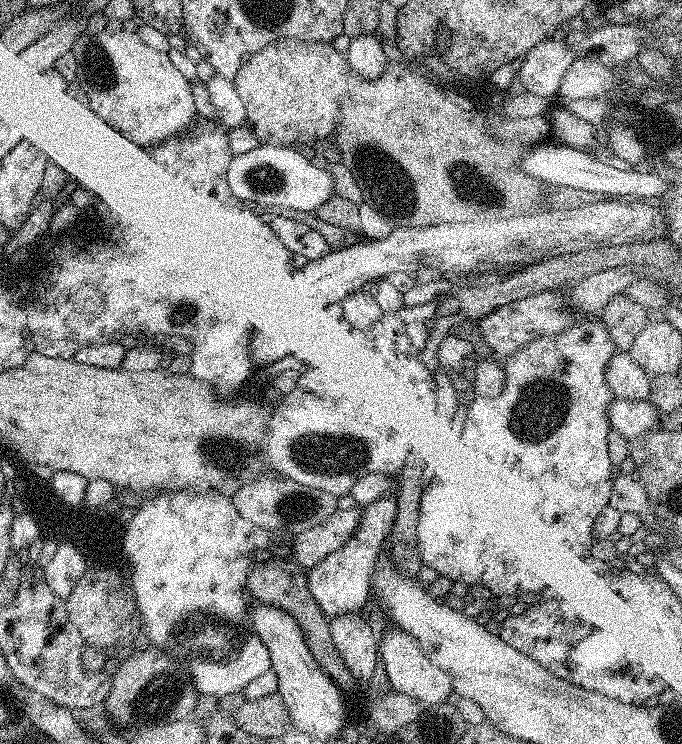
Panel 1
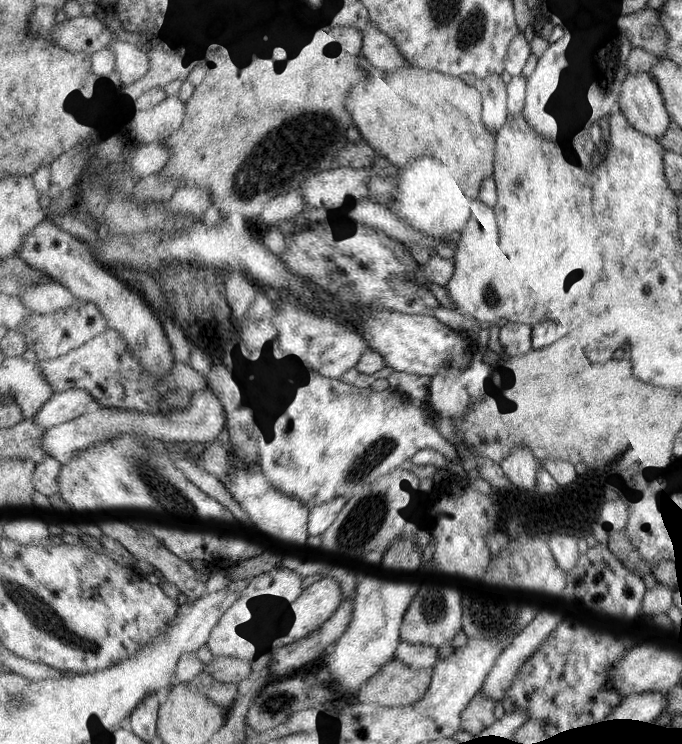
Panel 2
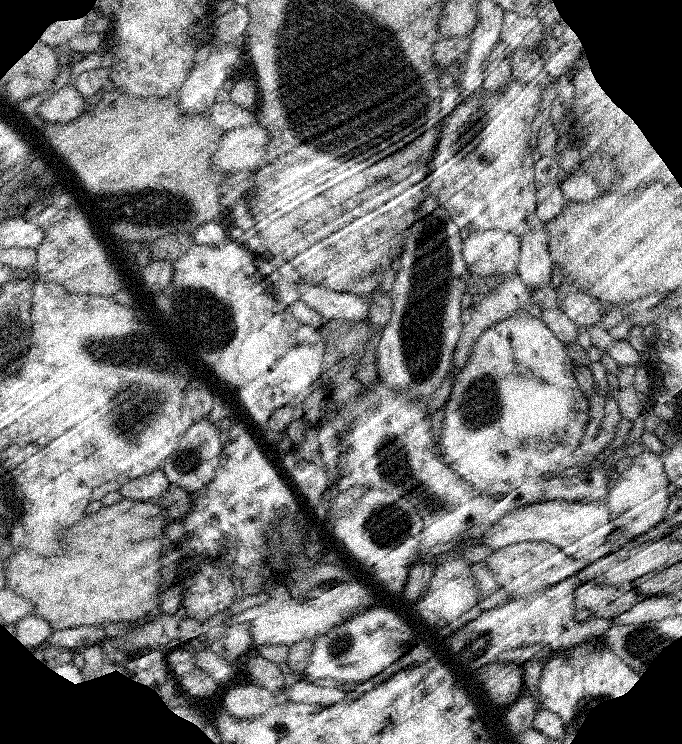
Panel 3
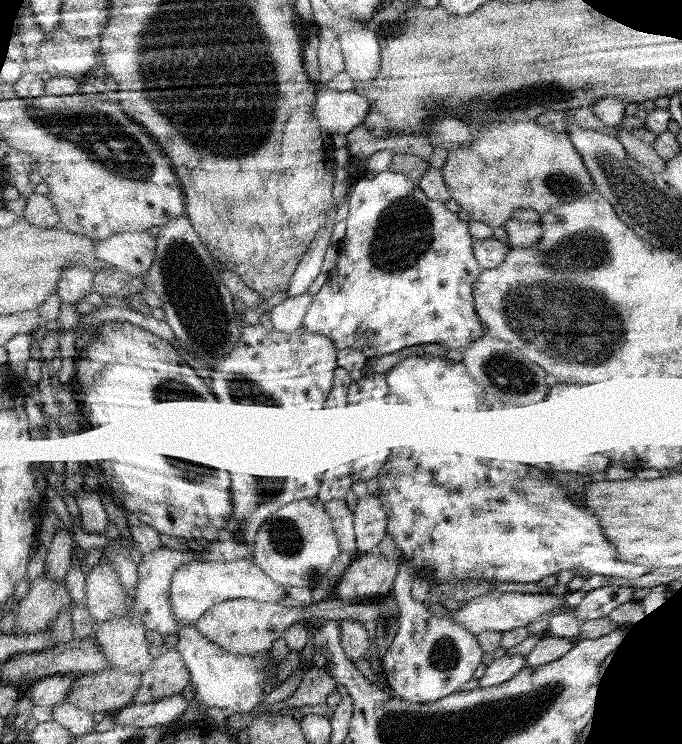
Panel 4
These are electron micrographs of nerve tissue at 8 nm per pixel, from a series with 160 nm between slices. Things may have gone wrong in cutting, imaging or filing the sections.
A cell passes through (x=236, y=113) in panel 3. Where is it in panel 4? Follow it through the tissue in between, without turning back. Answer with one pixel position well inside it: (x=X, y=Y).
(x=329, y=54)

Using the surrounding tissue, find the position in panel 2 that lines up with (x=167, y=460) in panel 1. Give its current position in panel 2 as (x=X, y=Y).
(x=482, y=437)

